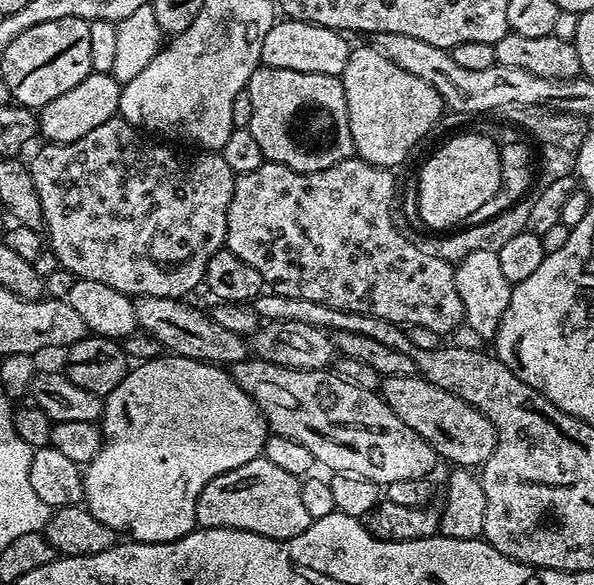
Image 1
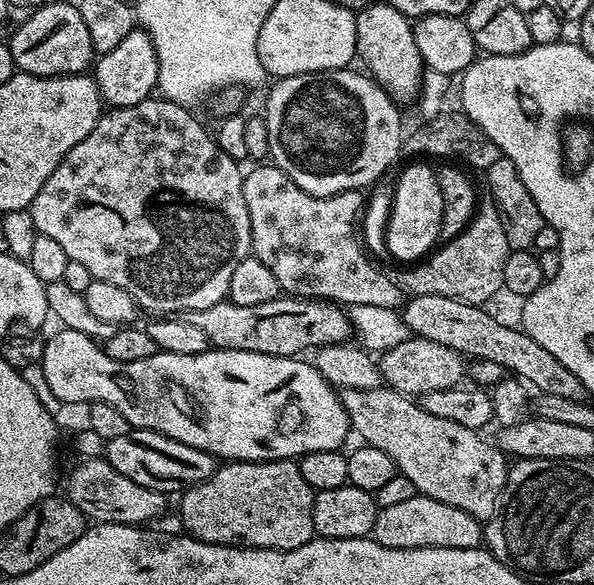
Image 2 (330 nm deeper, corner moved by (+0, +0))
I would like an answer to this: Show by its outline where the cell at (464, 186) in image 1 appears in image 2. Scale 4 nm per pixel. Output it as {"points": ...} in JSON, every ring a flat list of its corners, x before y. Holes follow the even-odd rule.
{"points":[[408,162,396,180,396,193,392,196,392,213,384,228,384,244,396,260,416,262,427,257,441,239,442,190,438,190,438,178,433,165,428,162]]}

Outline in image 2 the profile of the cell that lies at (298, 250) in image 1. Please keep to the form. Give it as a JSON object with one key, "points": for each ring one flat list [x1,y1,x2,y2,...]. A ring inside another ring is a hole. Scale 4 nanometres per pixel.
{"points":[[271,162,252,166,244,172,246,210,250,210,251,255,257,256,278,278,281,293,292,298,326,300,339,306,376,306,399,309,405,303,406,293,395,279,379,272,368,261,360,240,356,237,356,219,364,200,359,191,339,192,333,196,306,194,284,171]]}

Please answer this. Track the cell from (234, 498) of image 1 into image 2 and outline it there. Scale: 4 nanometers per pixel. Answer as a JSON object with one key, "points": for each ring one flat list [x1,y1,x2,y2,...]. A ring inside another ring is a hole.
{"points":[[295,459,242,460,225,463,217,467,210,478,198,482,192,488,183,489,180,498,183,531,207,544,227,544,241,548,276,548,280,552,285,552,314,539,314,493,306,478,302,478,302,470]]}

